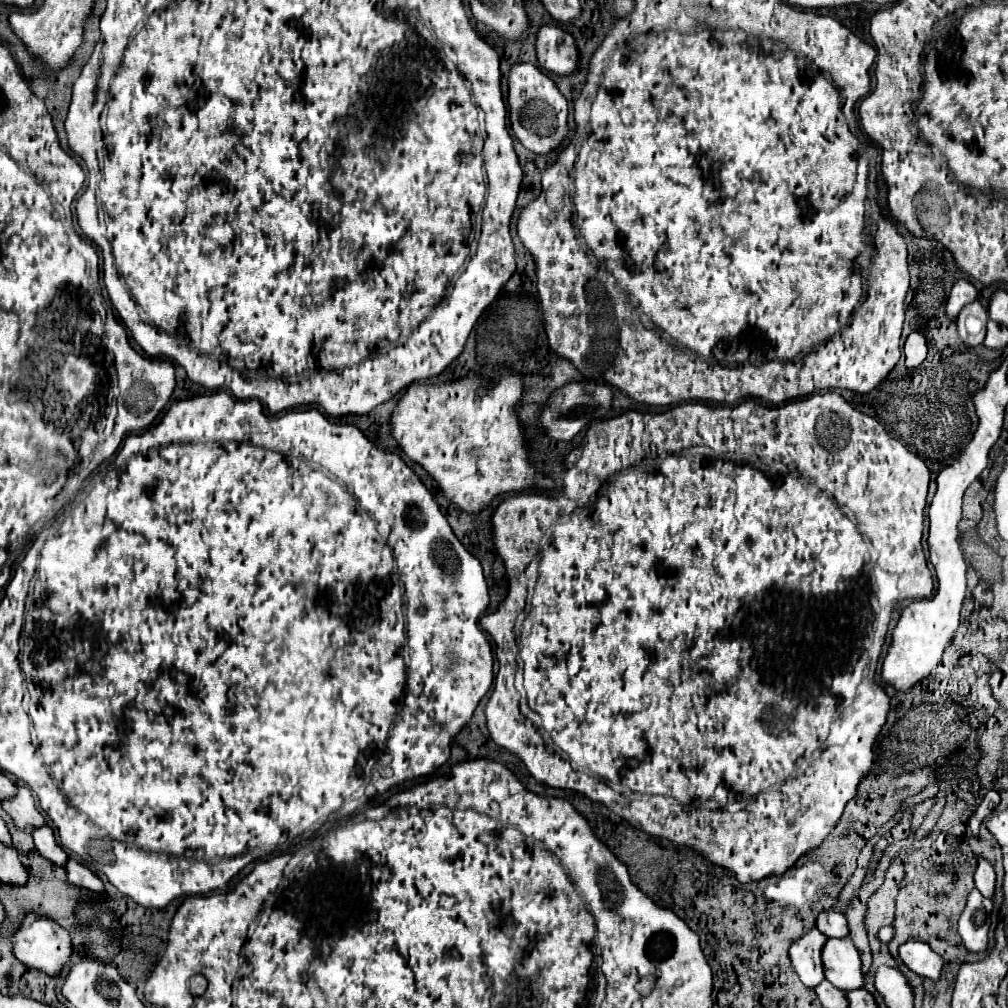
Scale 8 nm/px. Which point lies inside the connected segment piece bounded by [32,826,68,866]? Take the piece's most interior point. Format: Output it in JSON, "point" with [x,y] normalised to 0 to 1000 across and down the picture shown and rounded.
{"point":[44,831]}

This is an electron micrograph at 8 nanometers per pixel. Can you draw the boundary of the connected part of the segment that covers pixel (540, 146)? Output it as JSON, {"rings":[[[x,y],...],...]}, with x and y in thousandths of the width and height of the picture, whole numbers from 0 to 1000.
{"rings":[[[510,63],[504,73],[504,107],[510,135],[532,153],[546,153],[563,135],[563,99],[542,71],[530,63]]]}

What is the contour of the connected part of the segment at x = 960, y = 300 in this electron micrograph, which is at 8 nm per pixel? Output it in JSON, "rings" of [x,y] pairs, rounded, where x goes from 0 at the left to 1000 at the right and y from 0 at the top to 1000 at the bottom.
{"rings":[[[948,278],[944,288],[942,288],[942,294],[938,298],[938,313],[942,317],[948,317],[950,310],[958,302],[966,300],[968,296],[970,296],[970,288],[968,288],[968,284],[964,280],[960,280],[960,278]]]}

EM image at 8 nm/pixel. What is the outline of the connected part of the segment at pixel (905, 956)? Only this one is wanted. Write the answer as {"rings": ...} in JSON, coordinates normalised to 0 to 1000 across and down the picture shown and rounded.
{"rings":[[[901,933],[899,937],[893,938],[891,946],[897,952],[897,956],[915,970],[925,970],[927,974],[933,972],[938,952],[933,946],[929,946],[919,935]]]}

